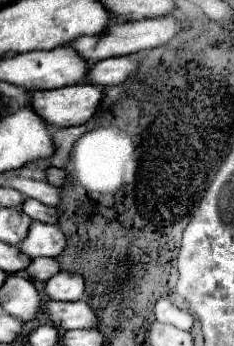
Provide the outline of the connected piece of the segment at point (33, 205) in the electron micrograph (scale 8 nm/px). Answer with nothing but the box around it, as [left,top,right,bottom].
[20,199,58,223]

